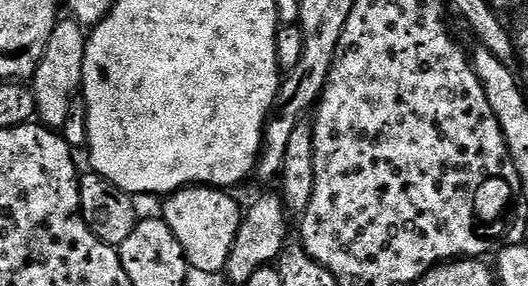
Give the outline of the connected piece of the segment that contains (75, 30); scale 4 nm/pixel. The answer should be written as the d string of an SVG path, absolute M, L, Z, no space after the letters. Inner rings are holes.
M69 16L59 20L54 25L52 36L48 36L44 56L32 79L36 118L41 125L47 128L60 128L64 124L68 104L82 89L87 37L87 31L82 23L74 21Z

